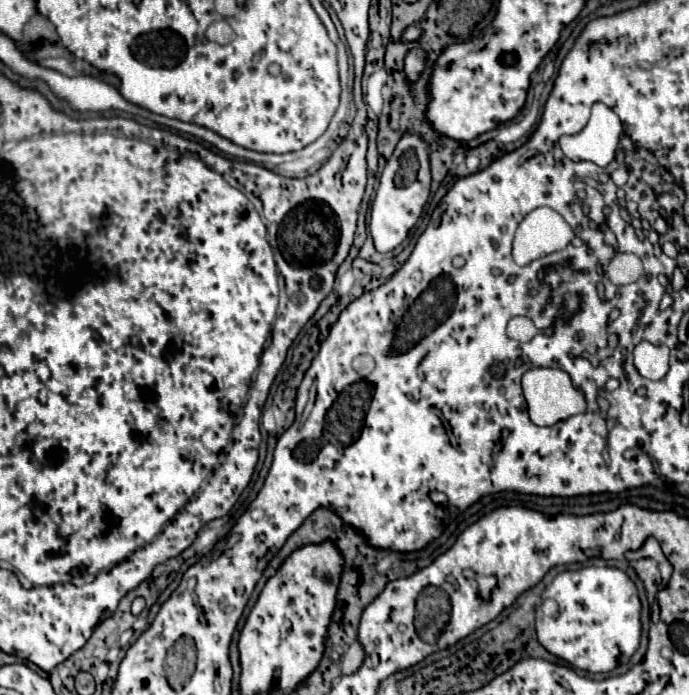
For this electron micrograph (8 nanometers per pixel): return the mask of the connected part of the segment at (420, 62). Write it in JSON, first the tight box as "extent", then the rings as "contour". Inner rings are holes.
{"extent":[405,48,427,82],"contour":[[[415,48],[411,52],[407,52],[405,56],[405,82],[417,82],[419,76],[425,70],[425,62],[427,62],[427,52],[423,48]]]}

